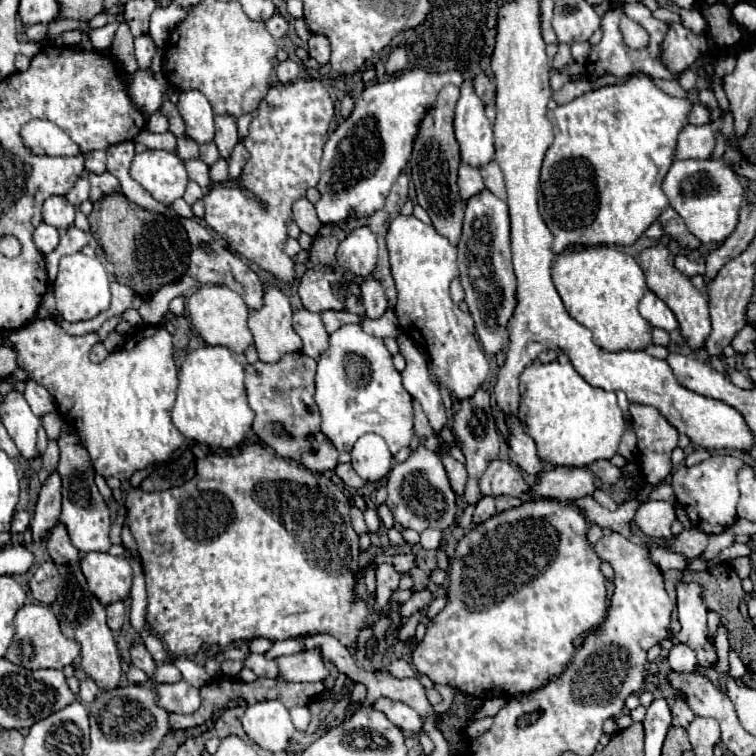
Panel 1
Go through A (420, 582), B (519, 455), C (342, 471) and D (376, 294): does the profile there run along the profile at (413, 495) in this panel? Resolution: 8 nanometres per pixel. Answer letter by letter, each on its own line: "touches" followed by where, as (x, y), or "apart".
A: apart
B: apart
C: apart
D: apart

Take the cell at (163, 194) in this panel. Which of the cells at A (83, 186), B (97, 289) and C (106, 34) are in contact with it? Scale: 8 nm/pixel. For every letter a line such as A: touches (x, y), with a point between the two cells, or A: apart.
A: apart
B: apart
C: apart

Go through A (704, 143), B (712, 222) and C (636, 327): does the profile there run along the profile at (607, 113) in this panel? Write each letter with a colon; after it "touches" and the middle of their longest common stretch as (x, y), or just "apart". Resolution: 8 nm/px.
A: touches (676, 139)
B: touches (661, 184)
C: touches (589, 247)

